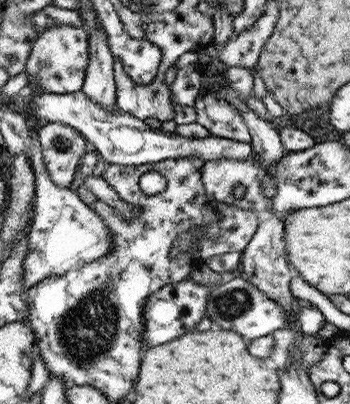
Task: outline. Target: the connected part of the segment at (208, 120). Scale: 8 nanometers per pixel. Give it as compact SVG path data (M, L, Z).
M206 92L194 104L196 123L213 136L250 143L252 136L242 119L240 111L224 98Z

